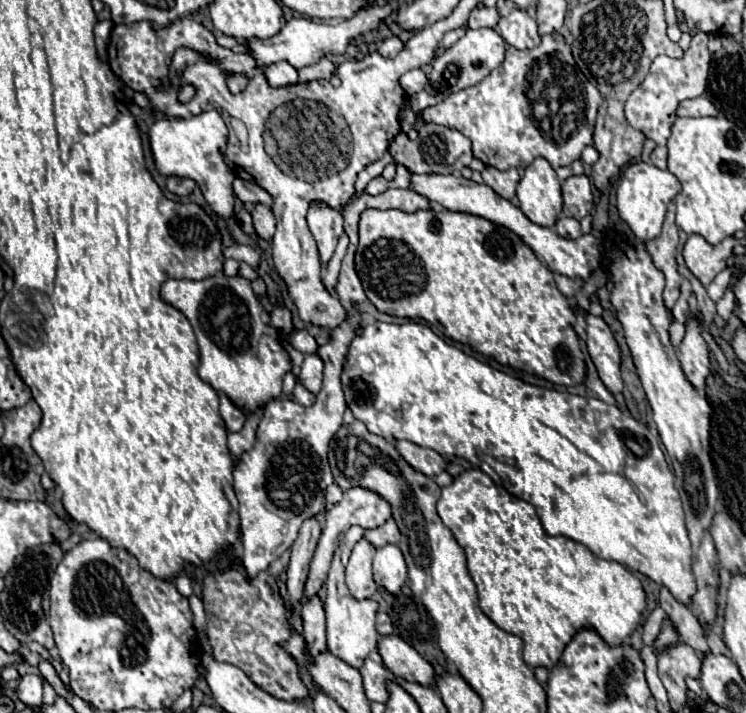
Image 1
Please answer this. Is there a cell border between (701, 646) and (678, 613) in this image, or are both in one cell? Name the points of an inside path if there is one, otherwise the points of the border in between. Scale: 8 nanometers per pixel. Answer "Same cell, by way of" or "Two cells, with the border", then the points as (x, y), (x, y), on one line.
Same cell, by way of (688, 627)

